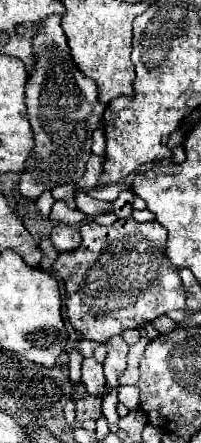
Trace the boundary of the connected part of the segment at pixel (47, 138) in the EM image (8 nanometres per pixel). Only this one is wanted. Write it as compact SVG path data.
M50 16L42 22L42 30L34 34L34 52L34 70L30 72L26 86L26 108L36 138L36 156L30 156L18 182L20 194L30 200L60 184L82 178L92 154L92 132L102 128L104 114L104 106L98 102L96 84L78 72L78 66L74 66L74 60L70 58L60 16Z

